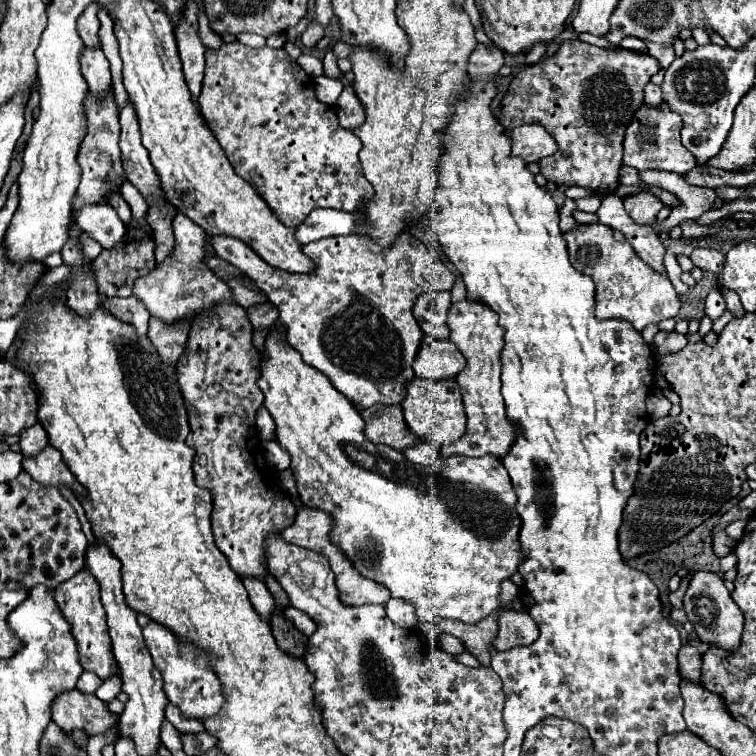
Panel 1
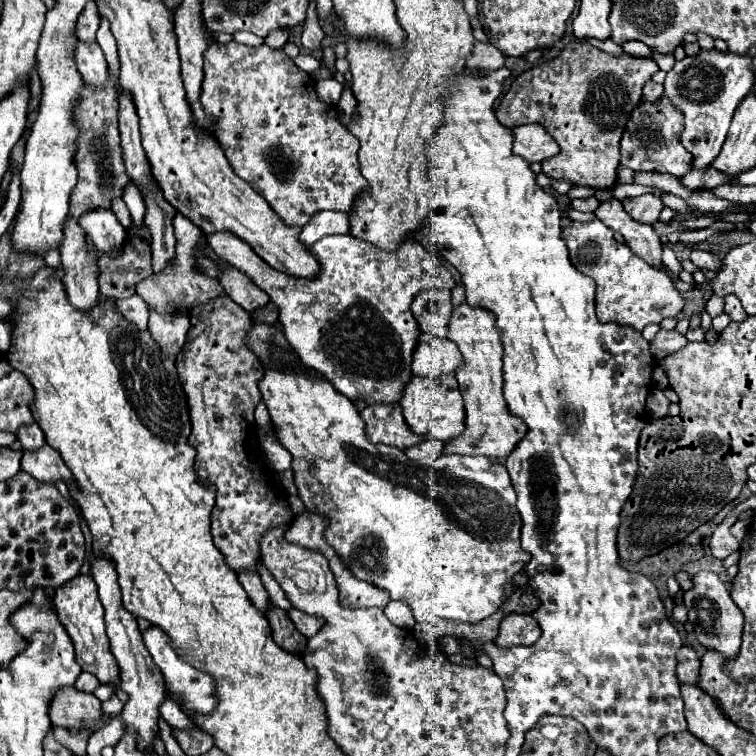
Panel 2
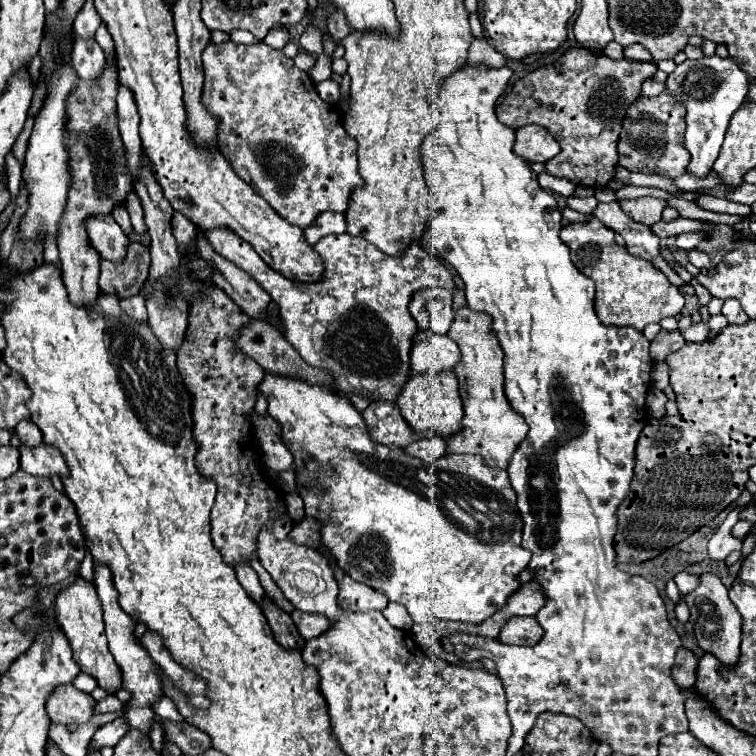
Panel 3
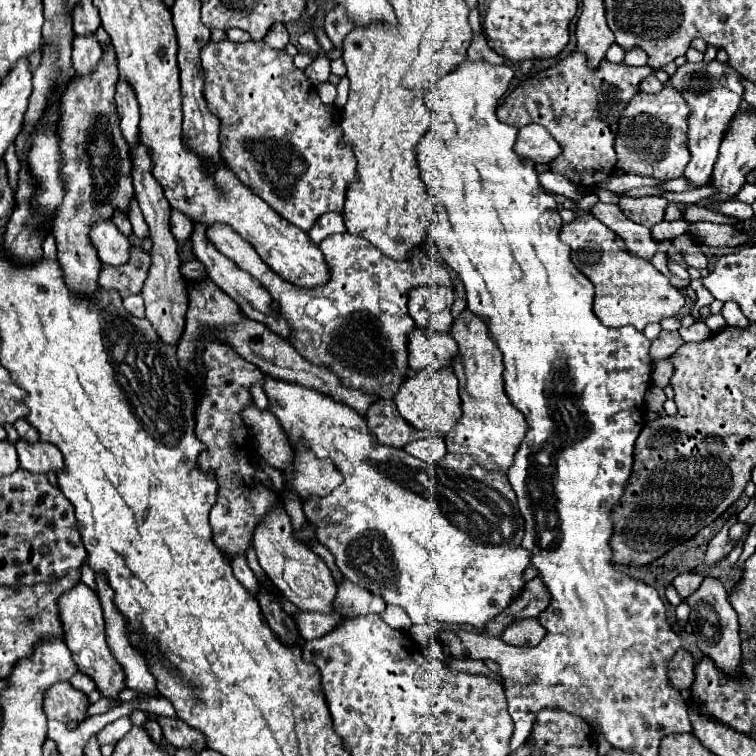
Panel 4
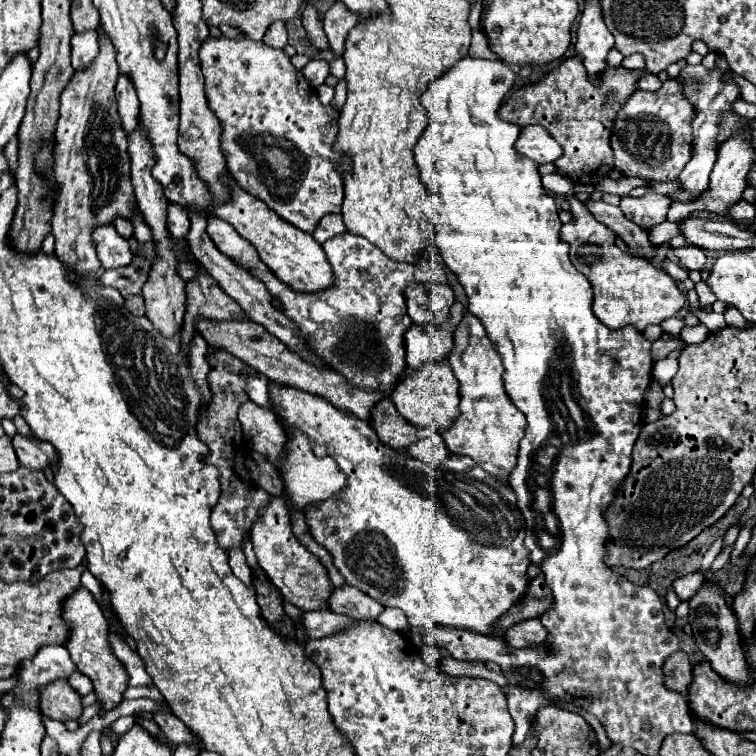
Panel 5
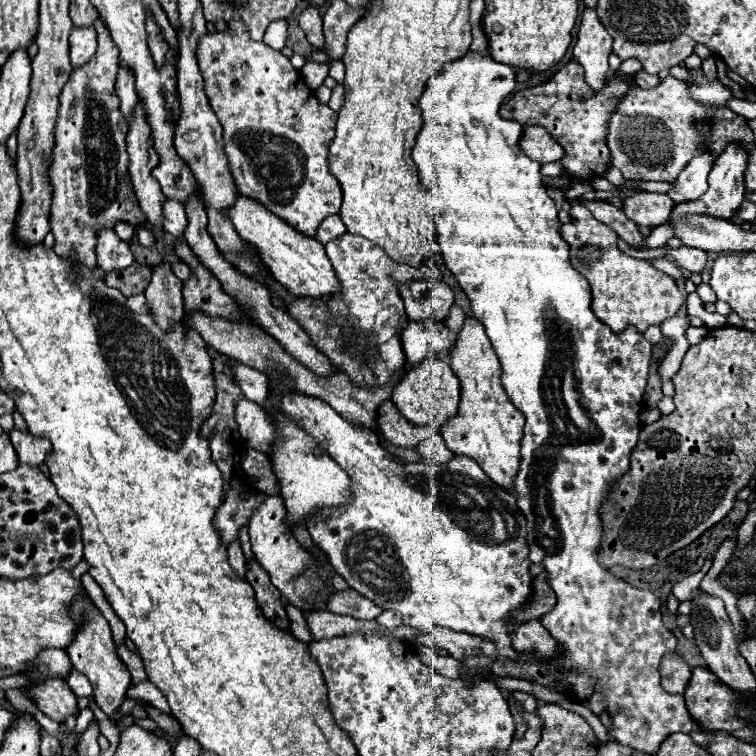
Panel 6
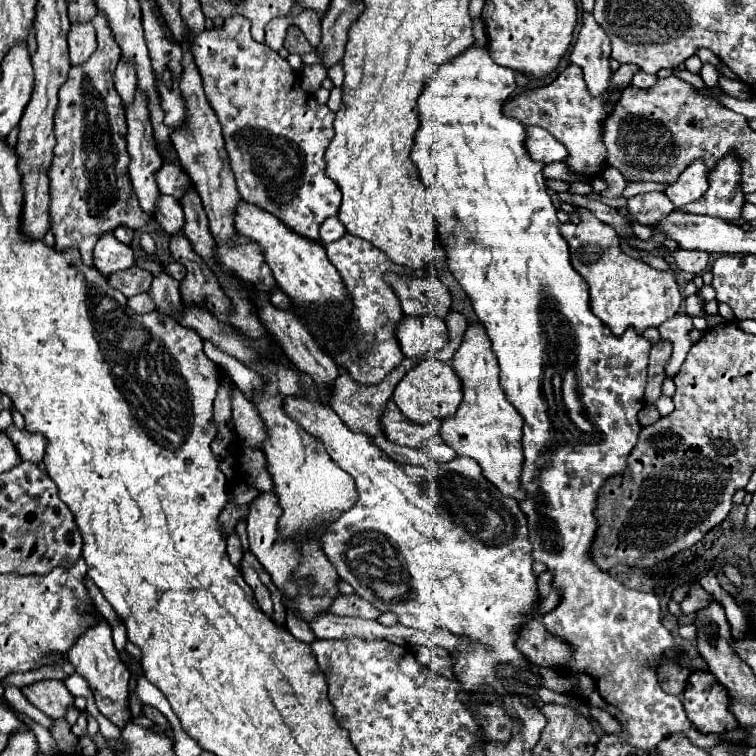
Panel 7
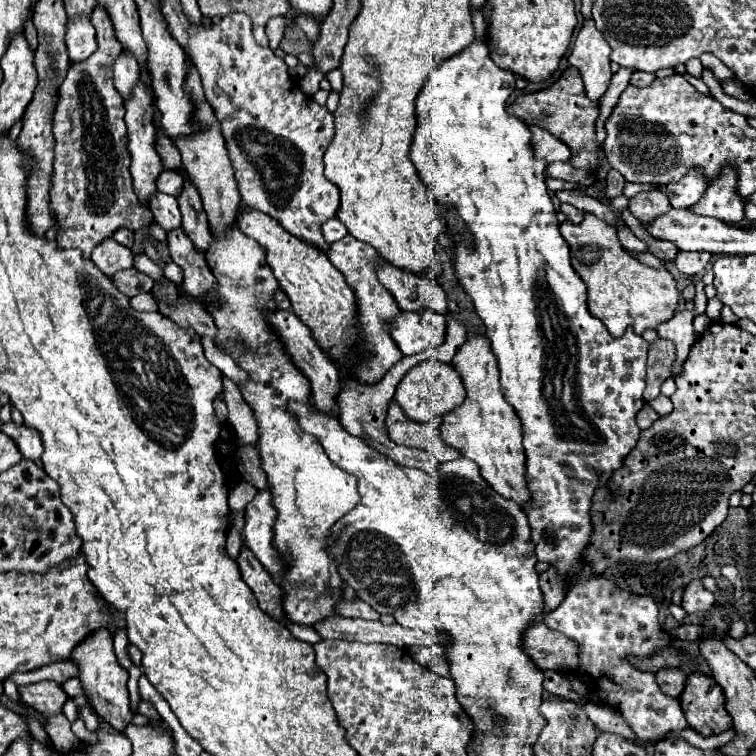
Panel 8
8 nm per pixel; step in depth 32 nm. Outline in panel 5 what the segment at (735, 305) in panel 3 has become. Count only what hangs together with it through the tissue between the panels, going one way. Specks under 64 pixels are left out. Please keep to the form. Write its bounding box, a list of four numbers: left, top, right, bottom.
[724,305,748,328]

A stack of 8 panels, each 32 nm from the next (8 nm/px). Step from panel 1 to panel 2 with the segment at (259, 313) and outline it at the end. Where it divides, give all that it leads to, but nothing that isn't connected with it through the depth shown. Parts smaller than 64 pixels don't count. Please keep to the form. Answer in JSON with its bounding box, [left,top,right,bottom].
[251,302,279,325]

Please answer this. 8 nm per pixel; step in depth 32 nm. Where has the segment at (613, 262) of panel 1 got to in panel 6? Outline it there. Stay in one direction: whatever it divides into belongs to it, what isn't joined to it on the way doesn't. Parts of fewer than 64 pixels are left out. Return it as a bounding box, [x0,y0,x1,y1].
[560,180,684,332]

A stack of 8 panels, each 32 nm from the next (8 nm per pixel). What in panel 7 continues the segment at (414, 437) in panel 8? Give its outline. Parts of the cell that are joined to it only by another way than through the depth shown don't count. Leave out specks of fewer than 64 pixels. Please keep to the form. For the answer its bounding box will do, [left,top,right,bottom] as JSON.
[384,400,440,448]

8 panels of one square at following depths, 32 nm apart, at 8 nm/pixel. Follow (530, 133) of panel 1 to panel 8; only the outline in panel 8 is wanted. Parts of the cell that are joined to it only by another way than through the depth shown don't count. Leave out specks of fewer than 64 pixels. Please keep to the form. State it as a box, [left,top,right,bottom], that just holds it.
[530,126,572,164]

